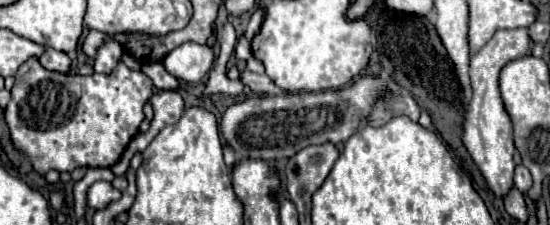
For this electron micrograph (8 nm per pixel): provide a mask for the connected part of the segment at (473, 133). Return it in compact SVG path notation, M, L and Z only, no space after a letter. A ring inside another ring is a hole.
M514 28L514 30L498 30L488 42L486 46L474 54L470 58L470 82L472 82L472 100L468 106L468 114L466 114L466 122L464 122L464 146L468 150L468 154L472 156L472 160L476 162L476 166L480 168L488 188L498 194L504 196L514 180L514 130L512 130L512 120L504 108L502 96L500 96L500 88L498 88L498 76L500 70L516 58L522 58L530 52L530 36L528 36L528 28Z

